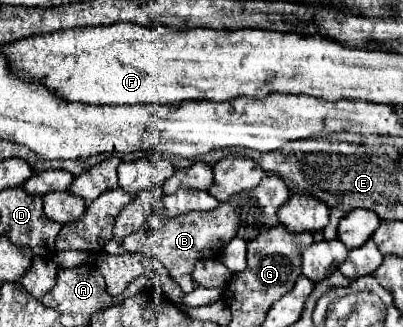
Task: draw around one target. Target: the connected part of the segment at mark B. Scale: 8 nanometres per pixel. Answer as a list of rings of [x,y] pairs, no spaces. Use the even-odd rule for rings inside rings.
[[[268,175],[252,191],[232,195],[226,203],[220,203],[214,211],[194,211],[170,219],[152,215],[146,221],[146,227],[142,227],[142,231],[136,231],[134,235],[128,235],[124,239],[114,237],[110,243],[106,243],[104,251],[110,255],[122,255],[128,251],[128,253],[142,253],[148,257],[156,257],[164,263],[164,267],[170,271],[170,275],[176,279],[182,291],[190,293],[196,287],[196,283],[192,281],[192,271],[200,259],[218,257],[224,245],[234,237],[250,241],[256,239],[260,231],[278,225],[276,211],[288,197],[290,189],[286,187],[286,183],[278,175]]]

